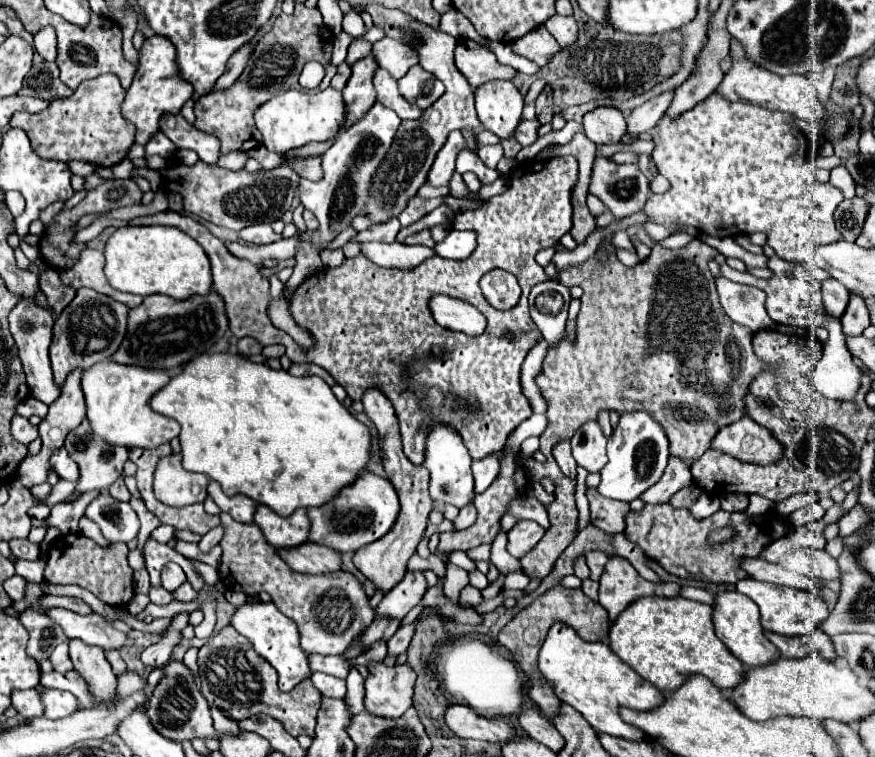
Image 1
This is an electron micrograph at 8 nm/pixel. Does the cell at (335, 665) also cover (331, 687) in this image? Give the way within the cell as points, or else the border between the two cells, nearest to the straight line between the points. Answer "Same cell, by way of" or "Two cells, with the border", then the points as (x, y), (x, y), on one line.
Two cells, with the border (312, 673), (322, 672), (331, 676), (335, 676), (335, 678), (346, 680)

